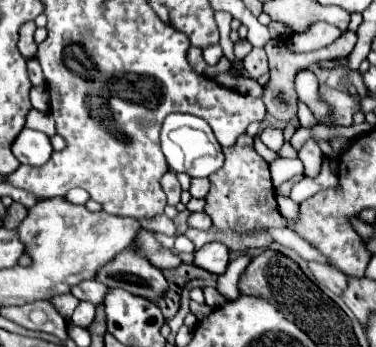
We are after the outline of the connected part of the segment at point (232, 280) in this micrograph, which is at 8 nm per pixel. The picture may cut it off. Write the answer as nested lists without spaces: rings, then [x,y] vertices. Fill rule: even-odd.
[[[240,255],[238,259],[230,261],[226,273],[218,277],[216,289],[218,289],[218,293],[220,293],[224,299],[234,301],[234,299],[240,297],[240,291],[238,291],[238,277],[240,277],[240,273],[246,269],[248,263],[250,263],[250,259],[248,259],[246,255]]]

